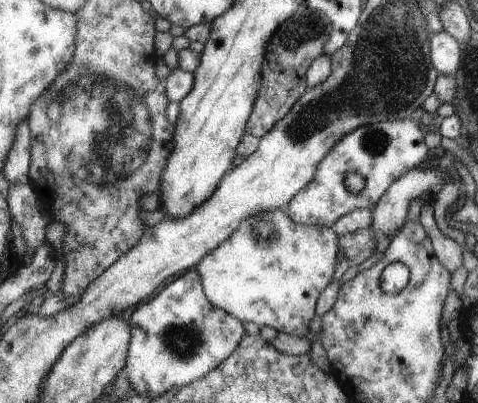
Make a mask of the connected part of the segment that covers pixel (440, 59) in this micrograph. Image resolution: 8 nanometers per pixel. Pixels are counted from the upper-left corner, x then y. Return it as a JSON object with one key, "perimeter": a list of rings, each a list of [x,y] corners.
{"perimeter":[[[448,31],[432,35],[431,57],[440,75],[456,75],[462,65],[461,45]]]}

